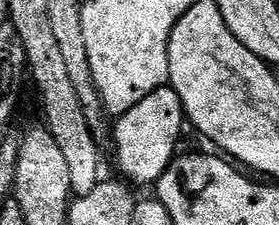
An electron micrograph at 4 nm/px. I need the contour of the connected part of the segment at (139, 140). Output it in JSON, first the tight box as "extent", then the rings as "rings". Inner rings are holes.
{"extent":[113,87,187,186],"rings":[[[171,87],[151,91],[151,95],[131,107],[131,111],[120,114],[116,121],[113,141],[117,144],[117,165],[122,173],[120,176],[134,186],[152,186],[173,161],[178,152],[177,140],[181,137],[181,128],[186,128],[187,125],[185,108],[179,95]]]}

